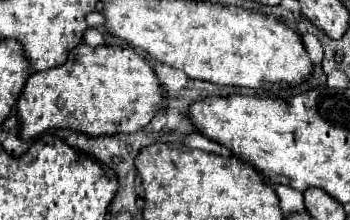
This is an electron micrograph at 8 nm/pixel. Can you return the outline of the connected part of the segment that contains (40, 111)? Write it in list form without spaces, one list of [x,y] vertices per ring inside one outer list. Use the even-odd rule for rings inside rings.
[[[82,43],[64,65],[32,73],[16,109],[22,121],[20,137],[28,141],[49,129],[76,129],[88,137],[130,135],[146,127],[164,105],[164,89],[148,57],[136,53],[132,47],[90,47]],[[80,49],[82,53],[86,49],[86,55],[80,55]]]

